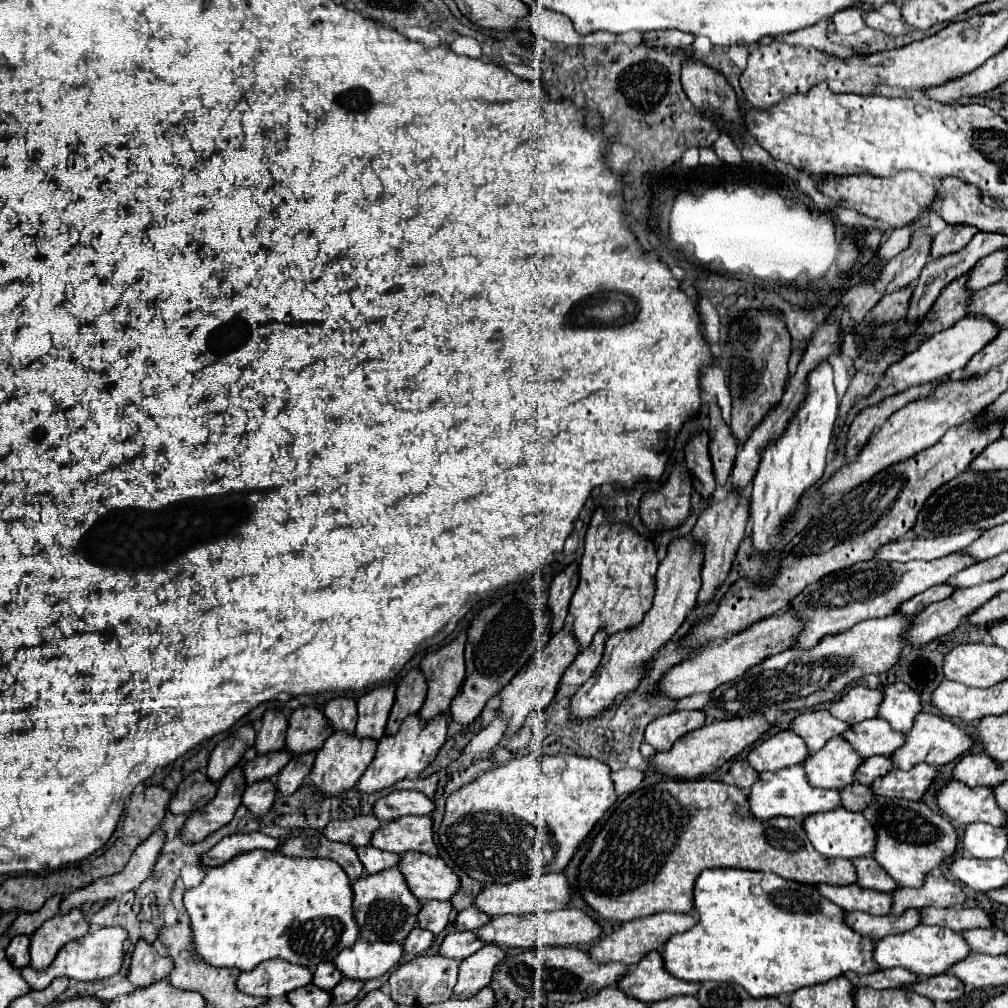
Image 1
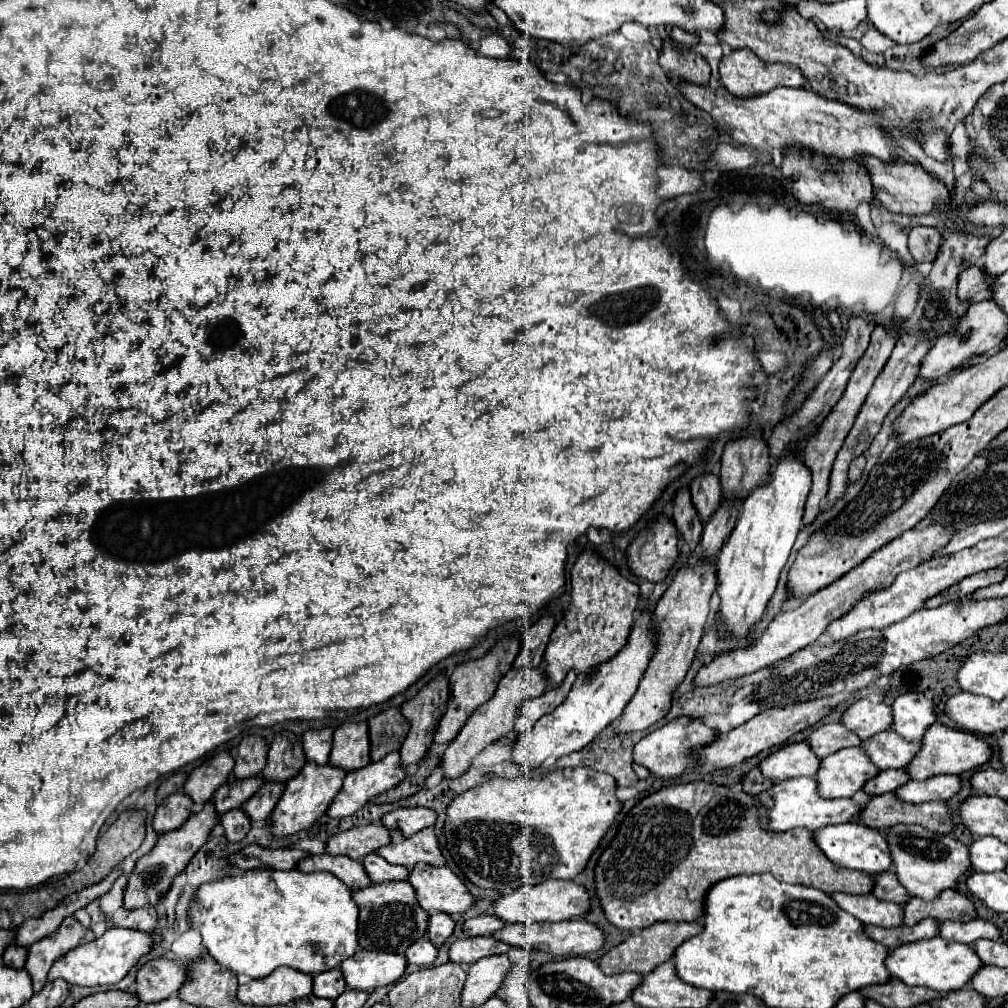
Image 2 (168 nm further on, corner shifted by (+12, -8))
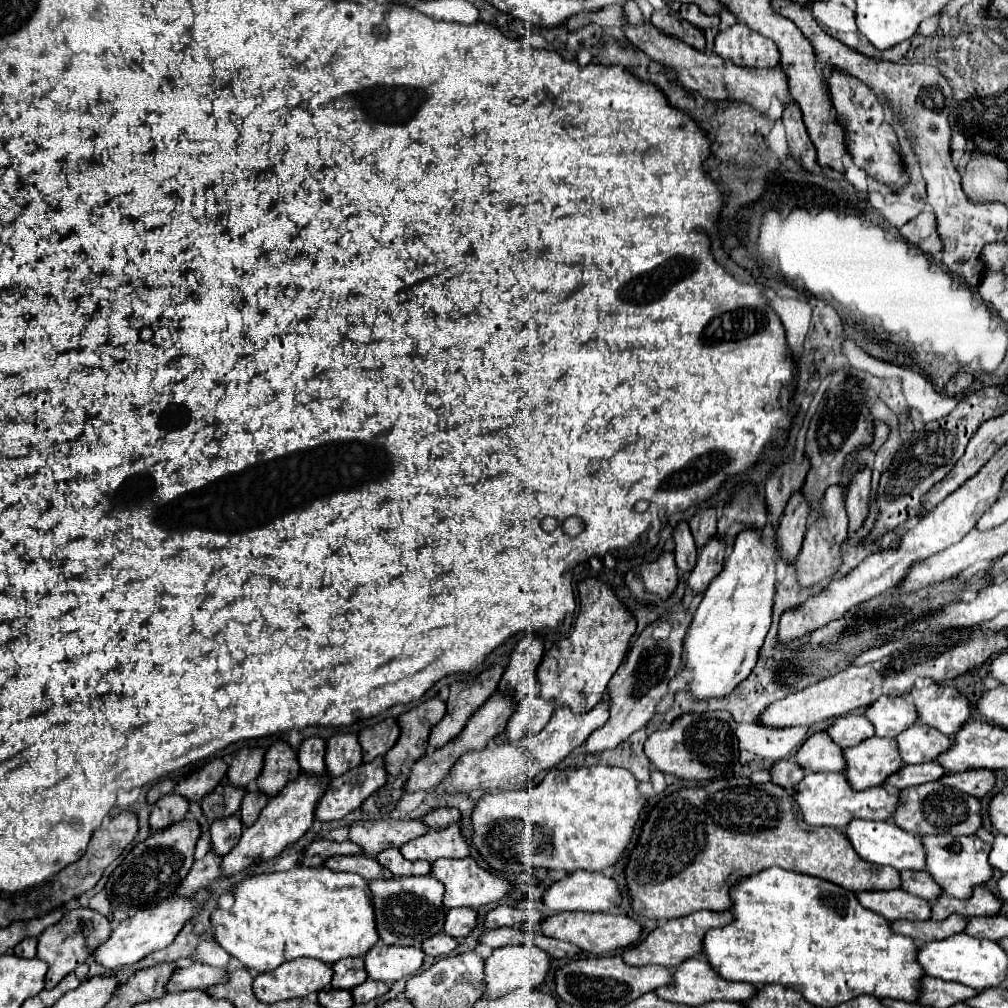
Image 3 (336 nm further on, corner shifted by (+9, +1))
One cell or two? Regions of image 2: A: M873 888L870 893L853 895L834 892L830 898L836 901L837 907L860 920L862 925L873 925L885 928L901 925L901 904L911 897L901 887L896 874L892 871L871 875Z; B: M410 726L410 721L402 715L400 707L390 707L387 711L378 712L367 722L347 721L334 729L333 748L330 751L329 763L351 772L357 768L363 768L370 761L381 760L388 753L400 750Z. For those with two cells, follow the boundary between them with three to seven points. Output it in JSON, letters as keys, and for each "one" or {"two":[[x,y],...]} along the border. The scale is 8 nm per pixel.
{"A":{"two":[[870,893],[879,899],[900,905]]},"B":{"two":[[367,722],[369,757],[371,760]]}}

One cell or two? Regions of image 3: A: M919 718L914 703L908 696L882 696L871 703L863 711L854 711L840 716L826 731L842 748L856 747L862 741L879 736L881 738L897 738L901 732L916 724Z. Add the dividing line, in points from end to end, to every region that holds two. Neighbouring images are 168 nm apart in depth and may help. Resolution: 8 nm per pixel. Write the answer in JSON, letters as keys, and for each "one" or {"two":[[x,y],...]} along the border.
{"A":{"two":[[863,711],[874,726],[876,735]]}}

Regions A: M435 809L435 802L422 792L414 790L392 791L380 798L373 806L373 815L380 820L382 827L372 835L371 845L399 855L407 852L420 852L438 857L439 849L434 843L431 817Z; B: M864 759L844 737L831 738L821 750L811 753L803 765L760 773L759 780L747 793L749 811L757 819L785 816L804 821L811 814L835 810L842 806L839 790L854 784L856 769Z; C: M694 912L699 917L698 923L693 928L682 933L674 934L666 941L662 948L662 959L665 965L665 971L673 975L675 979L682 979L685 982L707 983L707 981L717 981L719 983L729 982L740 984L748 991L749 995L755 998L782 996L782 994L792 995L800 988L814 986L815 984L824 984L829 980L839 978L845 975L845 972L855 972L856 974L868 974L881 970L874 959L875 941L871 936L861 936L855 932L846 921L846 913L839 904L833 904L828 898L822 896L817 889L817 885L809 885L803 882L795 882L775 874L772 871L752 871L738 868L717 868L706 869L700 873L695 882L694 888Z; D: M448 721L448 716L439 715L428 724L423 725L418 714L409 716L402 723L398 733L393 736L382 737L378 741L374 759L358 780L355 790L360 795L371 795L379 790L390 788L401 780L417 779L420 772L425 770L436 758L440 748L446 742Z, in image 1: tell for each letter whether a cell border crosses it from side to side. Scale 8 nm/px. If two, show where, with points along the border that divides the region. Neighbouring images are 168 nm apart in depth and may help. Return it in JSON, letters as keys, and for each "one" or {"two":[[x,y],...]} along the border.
{"A":{"two":[[430,815],[403,815],[396,819],[385,821],[382,824]]},"B":{"two":[[803,764],[804,774],[812,785],[832,788],[838,791]]},"C":"one","D":"one"}

